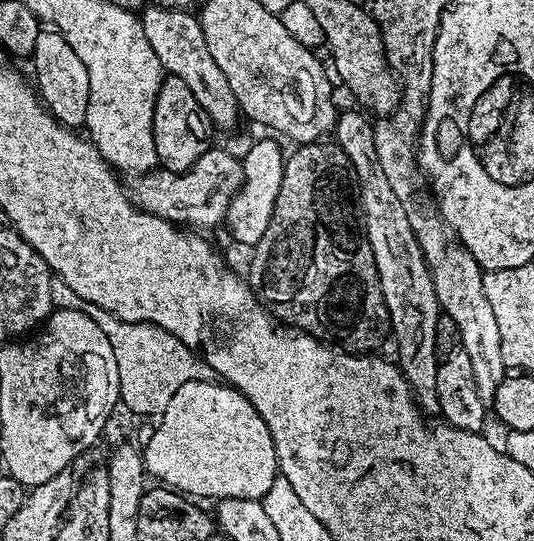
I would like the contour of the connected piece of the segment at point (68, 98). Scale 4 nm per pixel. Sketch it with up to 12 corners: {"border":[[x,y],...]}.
{"border":[[42,31],[36,92],[62,125],[81,130],[88,70],[57,31]]}

